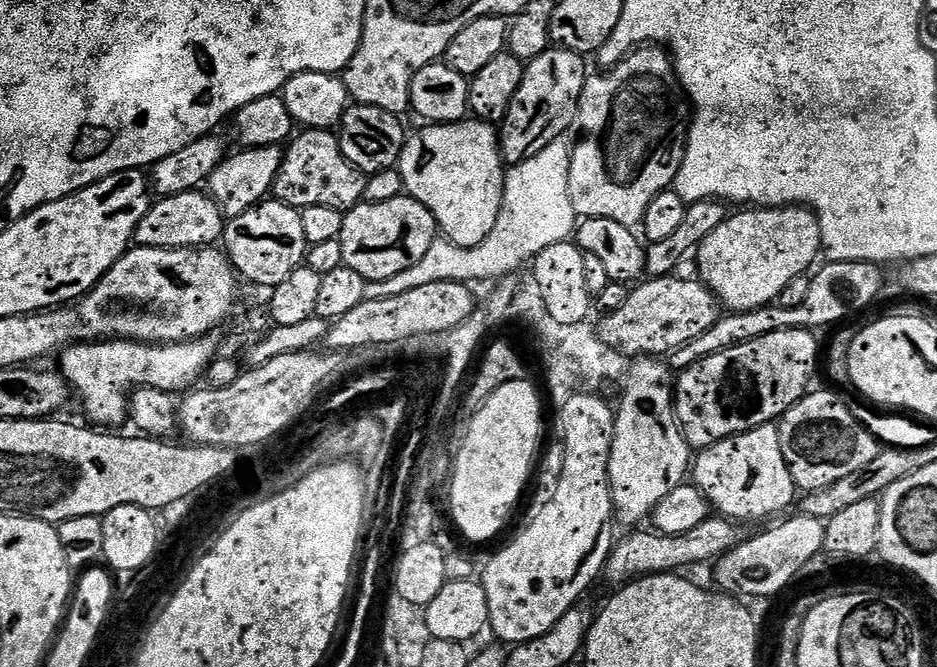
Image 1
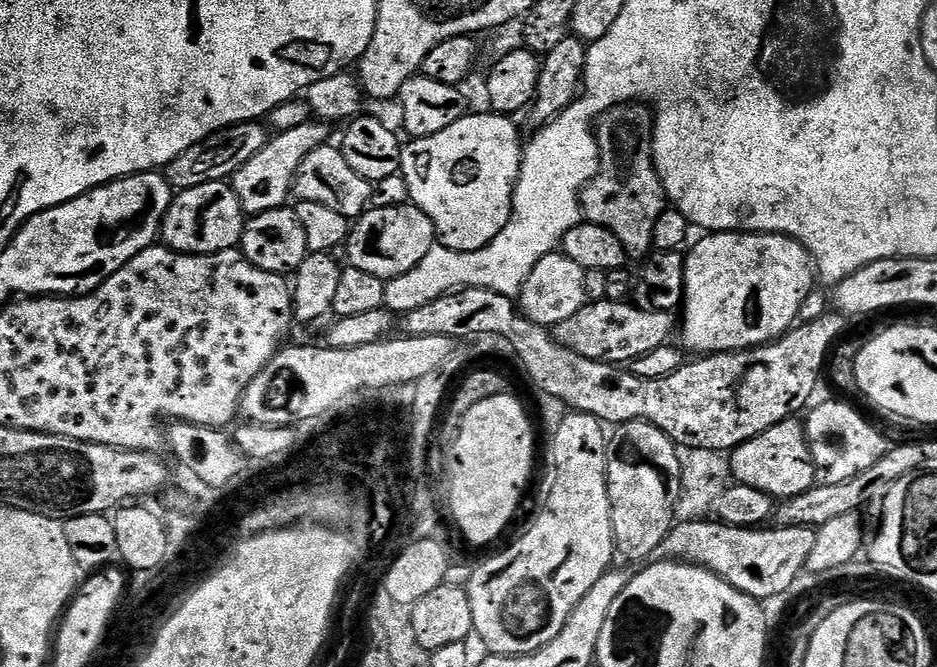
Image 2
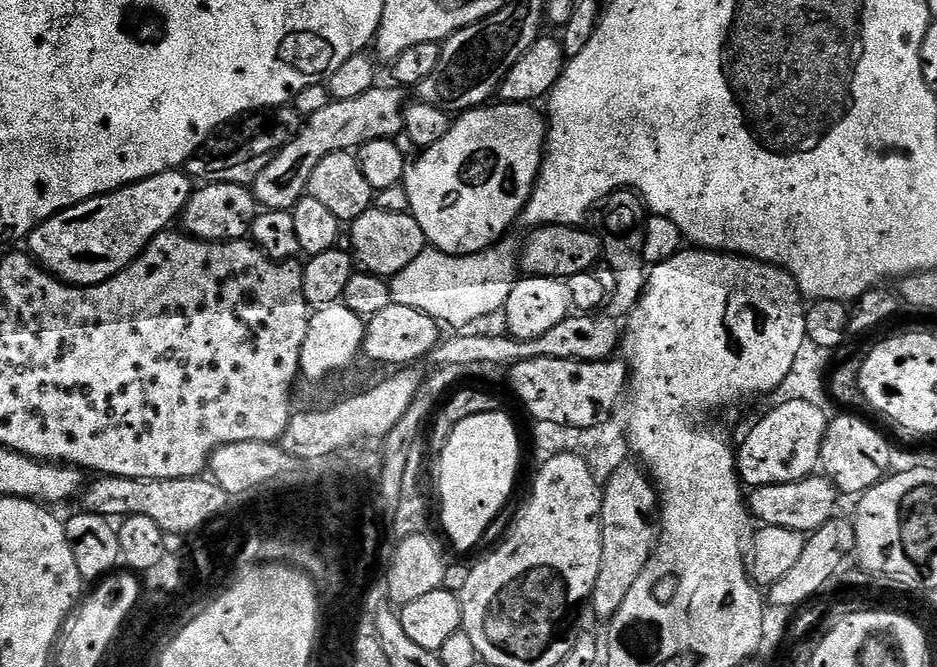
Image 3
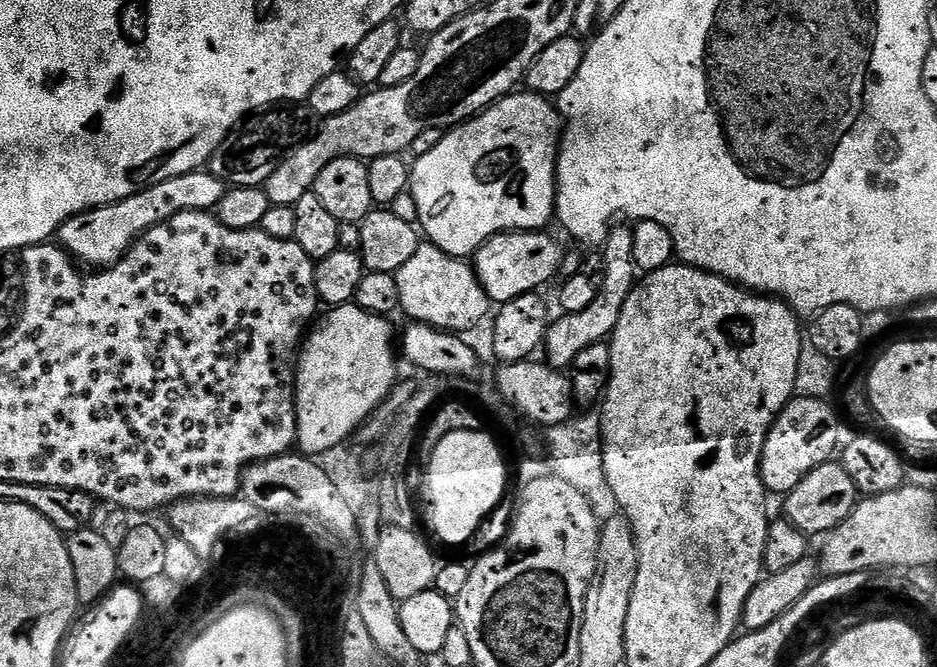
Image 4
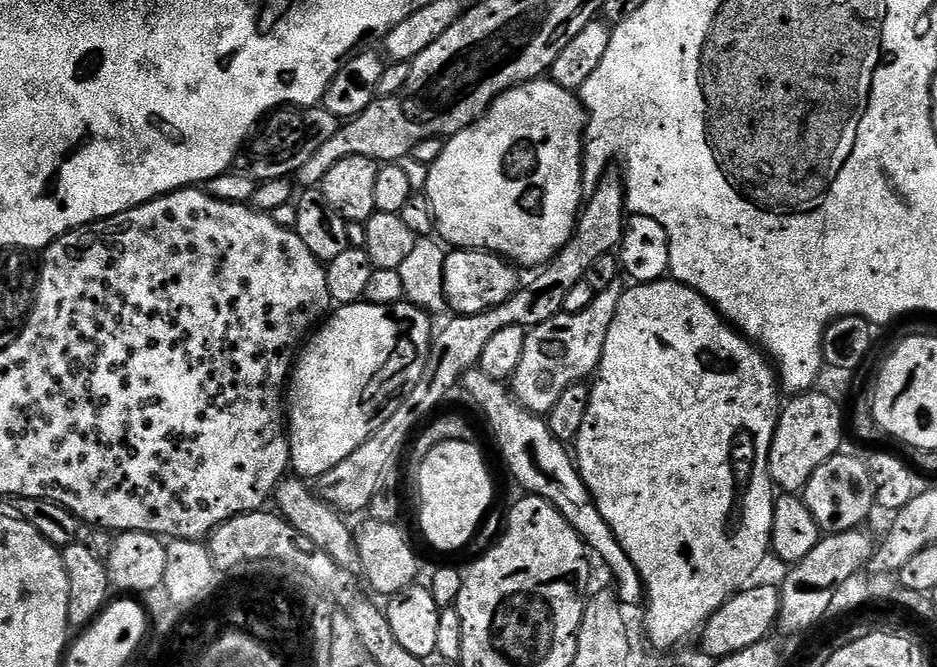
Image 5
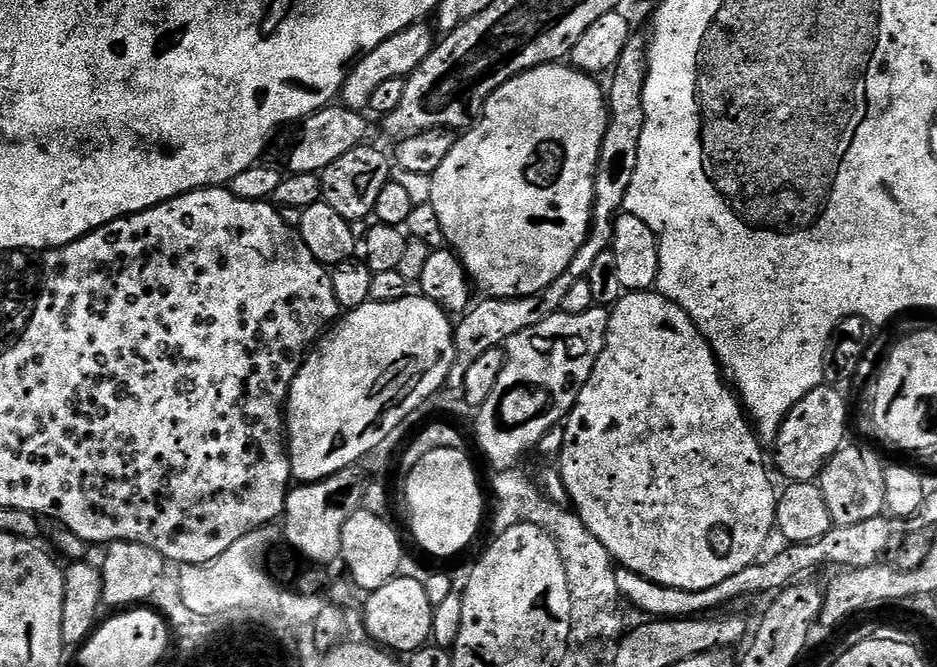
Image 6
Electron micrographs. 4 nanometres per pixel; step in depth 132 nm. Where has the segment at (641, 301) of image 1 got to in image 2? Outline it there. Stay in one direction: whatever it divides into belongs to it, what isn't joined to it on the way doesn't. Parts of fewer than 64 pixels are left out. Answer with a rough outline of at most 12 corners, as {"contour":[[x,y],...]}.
{"contour":[[594,300],[555,325],[594,362],[631,365],[673,339],[672,312]]}

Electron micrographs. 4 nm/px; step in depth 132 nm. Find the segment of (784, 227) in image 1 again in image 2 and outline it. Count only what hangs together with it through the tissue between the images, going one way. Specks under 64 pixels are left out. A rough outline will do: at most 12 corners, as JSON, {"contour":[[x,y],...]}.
{"contour":[[777,232],[687,249],[692,354],[771,344],[799,321],[814,265]]}

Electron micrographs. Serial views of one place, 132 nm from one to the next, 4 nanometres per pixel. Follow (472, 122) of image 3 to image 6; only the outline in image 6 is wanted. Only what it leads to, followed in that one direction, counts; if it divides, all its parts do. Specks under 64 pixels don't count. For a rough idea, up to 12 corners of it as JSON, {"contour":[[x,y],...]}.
{"contour":[[518,74],[432,173],[485,297],[546,290],[592,227],[595,75]]}

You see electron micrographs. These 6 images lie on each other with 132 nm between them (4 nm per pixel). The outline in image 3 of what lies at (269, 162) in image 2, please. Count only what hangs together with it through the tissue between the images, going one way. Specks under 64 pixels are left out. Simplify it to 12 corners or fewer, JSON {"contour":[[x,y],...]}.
{"contour":[[377,86],[307,117],[258,174],[257,205],[289,211],[326,154],[399,137],[406,99]]}

